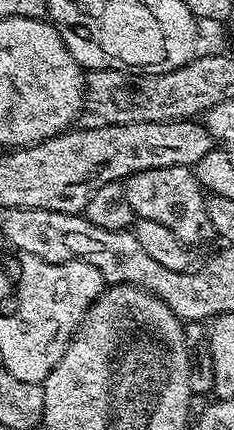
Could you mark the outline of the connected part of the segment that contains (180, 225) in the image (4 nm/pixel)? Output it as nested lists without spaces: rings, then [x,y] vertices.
[[[171,166],[138,172],[123,179],[122,183],[125,198],[137,219],[155,220],[158,224],[170,228],[170,232],[174,232],[189,248],[197,248],[196,246],[202,245],[203,242],[213,241],[210,216],[206,212],[206,191],[189,167]]]

